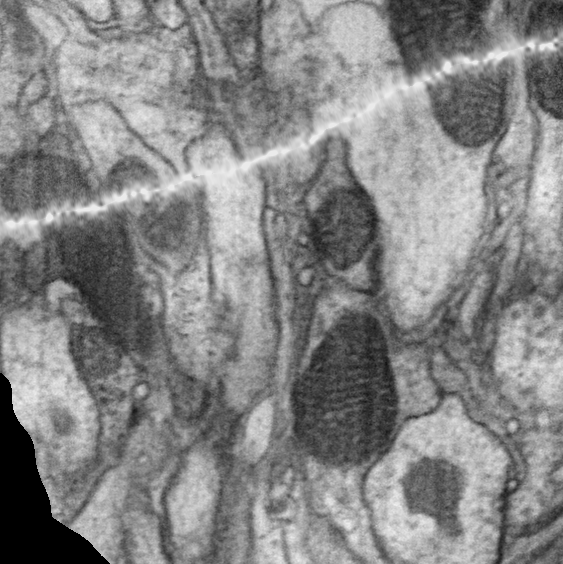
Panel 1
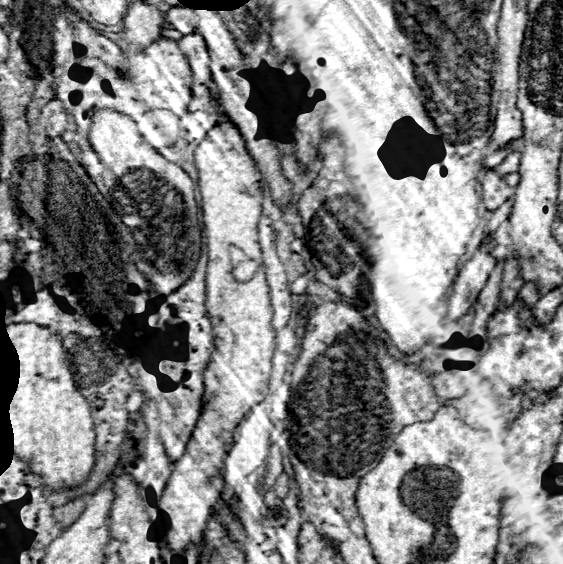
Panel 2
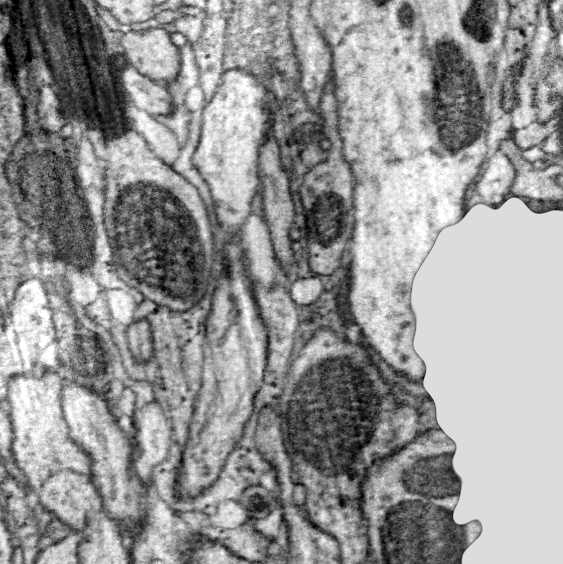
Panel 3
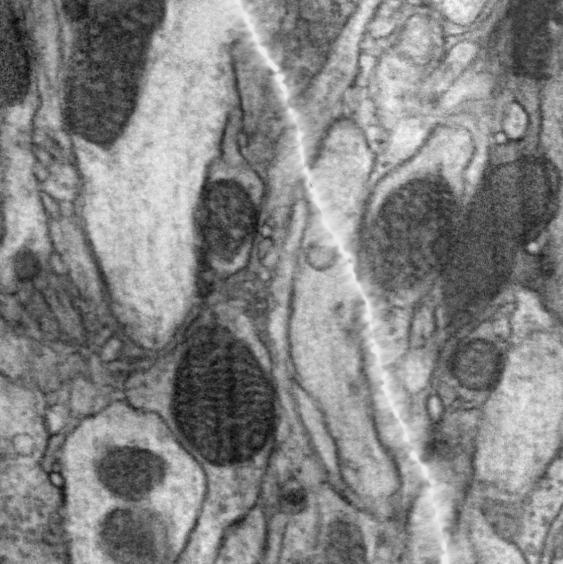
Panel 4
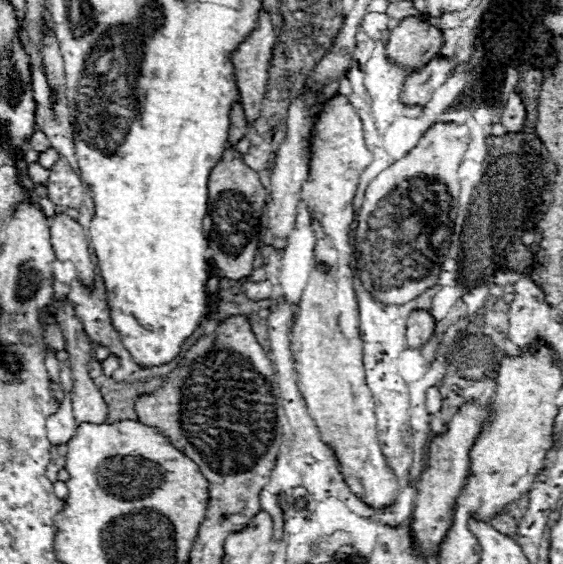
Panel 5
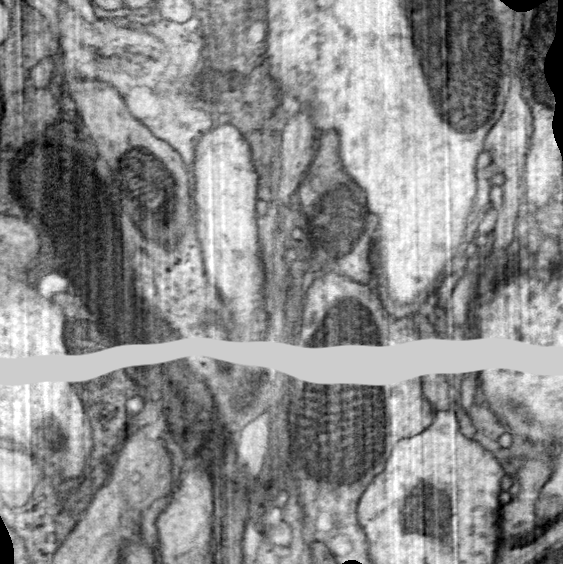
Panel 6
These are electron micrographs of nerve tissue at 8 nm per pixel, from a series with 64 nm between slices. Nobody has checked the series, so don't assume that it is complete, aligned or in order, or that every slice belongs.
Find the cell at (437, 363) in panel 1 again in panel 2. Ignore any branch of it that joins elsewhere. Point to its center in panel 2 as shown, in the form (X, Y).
(449, 387)

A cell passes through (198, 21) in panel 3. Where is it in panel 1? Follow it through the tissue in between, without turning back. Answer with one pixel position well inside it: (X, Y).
(169, 11)

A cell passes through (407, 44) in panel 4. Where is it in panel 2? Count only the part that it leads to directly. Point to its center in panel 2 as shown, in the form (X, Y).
(142, 24)

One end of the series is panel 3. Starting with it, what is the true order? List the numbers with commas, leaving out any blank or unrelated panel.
3, 5, 4, 2, 1, 6

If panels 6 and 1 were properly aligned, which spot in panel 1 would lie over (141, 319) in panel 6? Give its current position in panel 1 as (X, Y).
(148, 326)

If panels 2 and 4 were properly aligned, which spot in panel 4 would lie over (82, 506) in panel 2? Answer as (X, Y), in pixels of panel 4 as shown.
(486, 508)

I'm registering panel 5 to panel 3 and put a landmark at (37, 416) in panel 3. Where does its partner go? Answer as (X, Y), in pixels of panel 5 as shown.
(525, 416)

